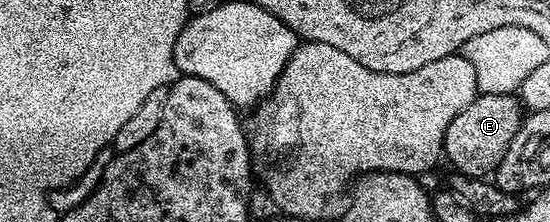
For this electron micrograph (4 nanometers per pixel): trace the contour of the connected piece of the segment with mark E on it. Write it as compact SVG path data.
M477 94L476 99L470 101L454 121L450 121L450 129L446 129L443 158L452 162L451 170L468 179L491 176L502 161L510 141L514 141L514 133L518 133L522 122L520 111L522 104L515 94Z

